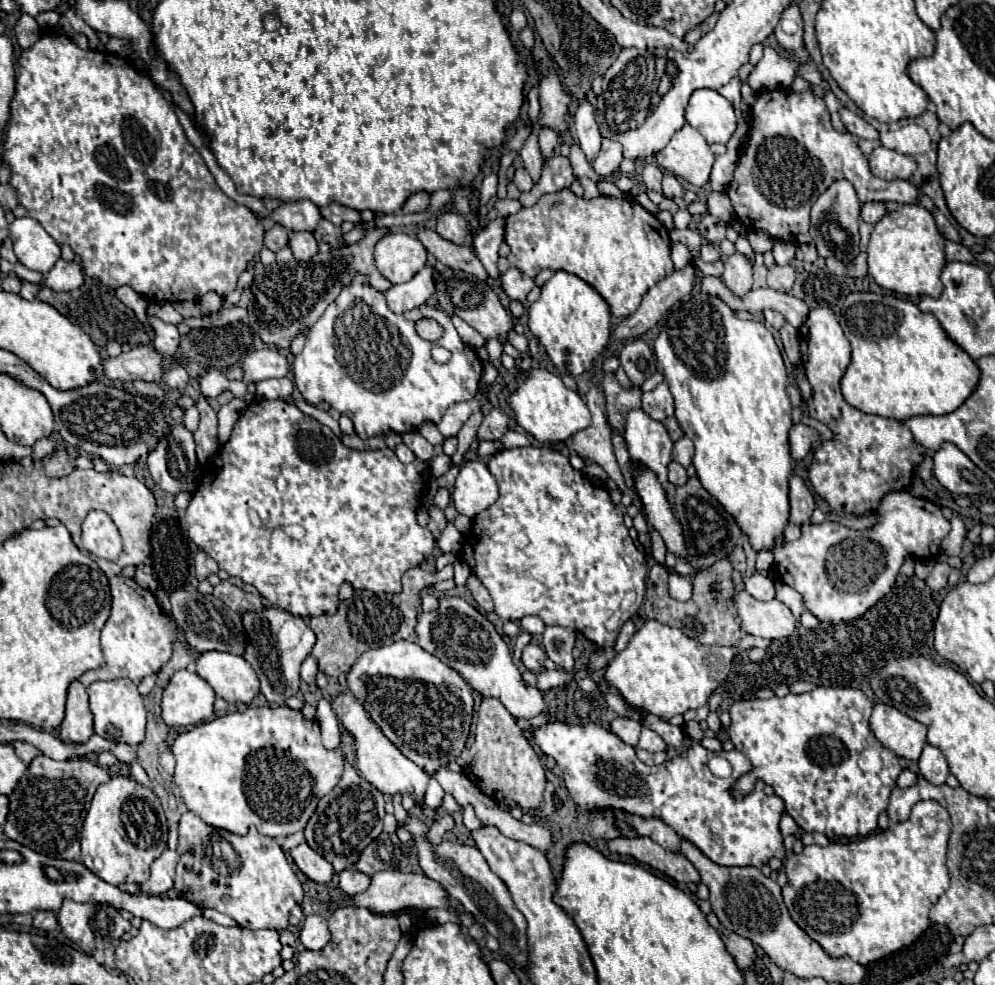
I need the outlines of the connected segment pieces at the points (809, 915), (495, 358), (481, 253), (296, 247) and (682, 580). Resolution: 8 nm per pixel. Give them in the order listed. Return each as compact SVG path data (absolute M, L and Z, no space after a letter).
M921 800L913 806L913 812L909 816L909 820L905 822L899 822L887 830L879 830L875 834L869 834L867 838L863 840L857 840L857 842L849 842L849 844L829 844L829 846L805 846L801 854L791 854L787 860L785 860L785 872L787 872L787 886L783 888L783 900L789 908L789 914L791 918L831 956L831 958L841 958L841 956L847 956L863 966L871 964L871 962L877 962L909 944L913 944L923 932L925 928L929 926L929 910L931 906L939 900L939 896L945 894L945 890L949 888L949 872L947 872L947 866L945 866L945 854L947 854L947 840L949 840L949 834L951 834L951 818L949 818L949 812L939 804L939 802L931 802L931 800Z
M491 338L487 344L485 344L485 348L489 350L489 362L501 372L501 374L505 374L507 370L501 366L501 362L499 362L499 356L501 356L501 352L503 352L503 342L499 340L499 338Z
M499 216L487 226L487 230L483 230L475 238L471 238L471 248L477 254L477 258L481 260L481 264L485 266L485 270L489 272L489 276L493 278L495 288L501 288L497 250L499 250L499 244L503 242L503 234L505 234L503 226L505 226L505 216Z
M293 232L289 236L289 248L293 250L293 256L299 262L307 262L319 252L317 240L311 232Z
M677 572L669 574L669 594L673 594L675 600L689 600L691 598L691 580L685 576L679 576Z

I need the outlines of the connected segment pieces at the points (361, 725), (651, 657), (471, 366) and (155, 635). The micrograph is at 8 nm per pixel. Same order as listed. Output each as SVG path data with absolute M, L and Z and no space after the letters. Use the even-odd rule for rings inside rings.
M339 694L339 696L333 698L331 704L333 704L333 710L335 710L339 722L355 736L355 742L357 742L357 768L359 768L361 776L367 782L371 782L375 788L379 788L379 792L383 792L387 796L409 794L415 800L417 806L423 804L429 776L417 764L413 764L409 758L405 758L397 750L397 746L391 744L391 740L381 732L381 728L369 718L369 714L363 710L363 706L351 694Z
M647 620L641 630L637 630L627 644L607 666L605 684L609 690L617 692L629 706L645 710L661 720L669 720L691 708L701 708L707 704L713 690L727 678L735 654L753 648L767 648L771 641L746 635L735 646L705 646L685 638L677 628L665 626L655 620Z
M357 276L353 278L351 286L341 290L337 302L333 302L333 306L329 306L325 314L311 326L305 348L301 350L301 354L295 356L293 374L295 386L299 388L299 392L307 402L311 404L319 404L321 400L329 402L335 410L347 414L355 424L355 432L363 440L367 440L371 436L385 432L397 434L413 432L421 426L423 420L439 422L451 404L475 398L483 374L483 362L479 360L473 348L461 342L455 326L451 324L451 318L445 312L423 304L411 312L395 316L389 310L385 296L379 290L365 286L365 278ZM421 318L437 320L443 326L443 336L437 342L427 342L417 334L415 322ZM433 344L451 350L451 360L447 364L437 364L431 358Z
M113 576L109 578L111 588L111 616L101 630L101 650L105 664L97 670L85 672L79 680L83 686L89 686L93 680L109 680L127 676L133 684L139 684L145 676L159 672L161 666L171 658L175 642L175 622L167 622L161 608L155 602L155 596L141 588L135 580Z

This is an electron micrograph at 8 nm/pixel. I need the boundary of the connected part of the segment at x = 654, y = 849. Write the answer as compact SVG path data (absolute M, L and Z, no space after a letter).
M613 838L609 840L609 850L621 856L631 856L637 862L647 864L677 882L699 884L699 872L681 852L665 850L651 838Z

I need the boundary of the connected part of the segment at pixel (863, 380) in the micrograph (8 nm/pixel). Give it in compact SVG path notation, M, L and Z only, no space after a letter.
M853 292L843 302L843 332L851 342L851 364L841 378L843 398L867 414L905 420L921 414L949 414L957 410L979 382L979 368L971 356L947 338L933 314L921 312L913 302L891 294Z

